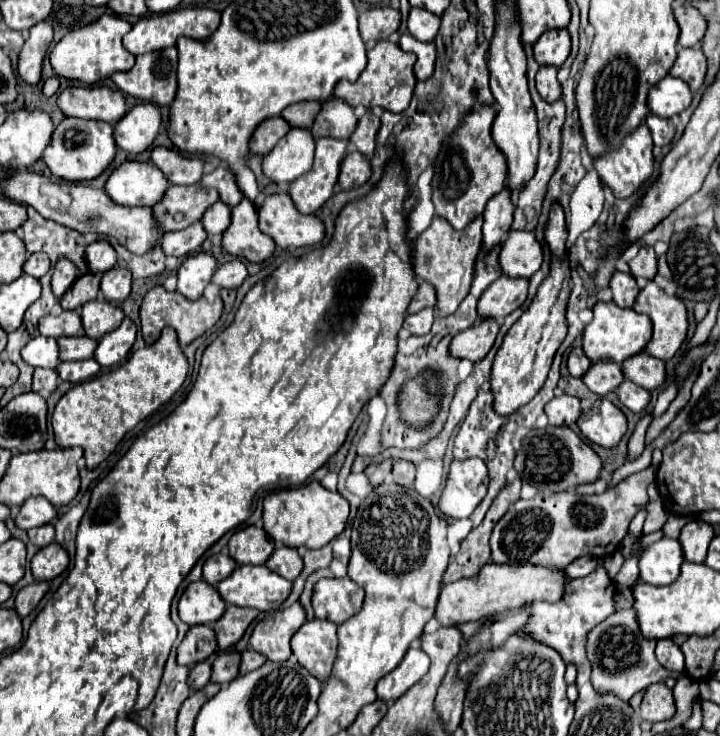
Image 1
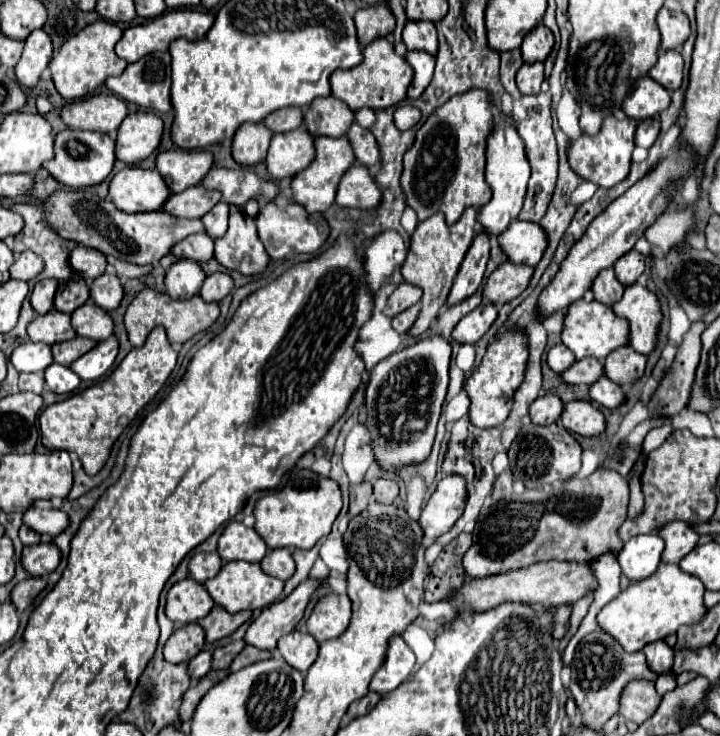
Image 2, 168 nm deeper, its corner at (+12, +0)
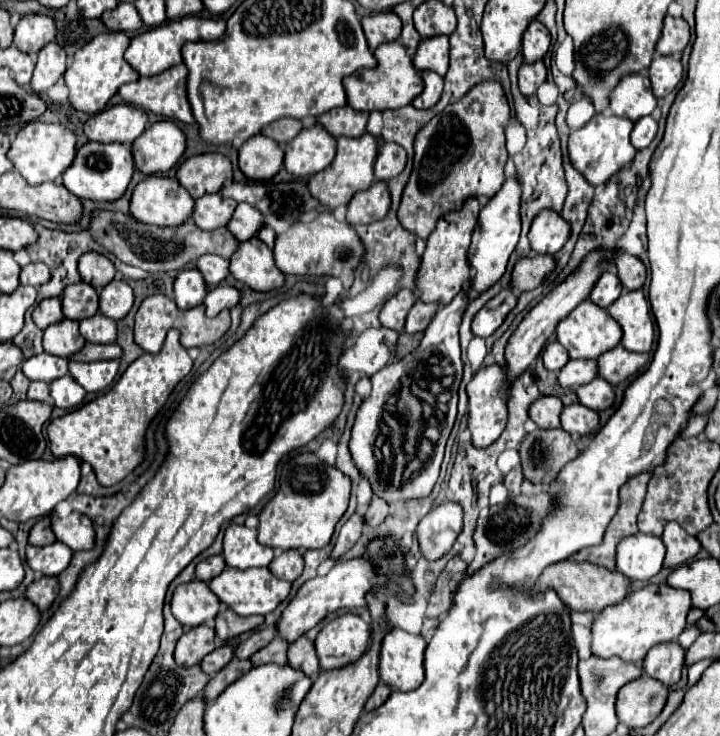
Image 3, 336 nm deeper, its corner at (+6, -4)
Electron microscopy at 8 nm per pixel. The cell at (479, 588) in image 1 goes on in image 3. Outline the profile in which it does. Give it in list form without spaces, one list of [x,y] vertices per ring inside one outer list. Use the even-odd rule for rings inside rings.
[[[558,562],[548,566],[542,576],[538,578],[538,582],[534,584],[536,592],[546,592],[546,590],[554,590],[558,594],[558,598],[562,598],[562,602],[570,608],[570,610],[602,610],[610,604],[618,604],[630,590],[630,580],[624,578],[624,574],[618,572],[610,572],[602,566],[594,566],[590,562]]]

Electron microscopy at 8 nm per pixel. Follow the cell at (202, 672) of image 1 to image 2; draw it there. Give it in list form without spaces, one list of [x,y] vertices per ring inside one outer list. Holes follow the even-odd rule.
[[[202,650],[198,656],[194,656],[188,662],[188,672],[192,674],[192,682],[206,676],[210,672],[210,668],[212,668],[212,650]]]

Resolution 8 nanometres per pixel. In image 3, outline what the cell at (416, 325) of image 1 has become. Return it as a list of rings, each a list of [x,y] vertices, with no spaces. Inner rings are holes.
[[[416,302],[416,306],[410,310],[410,314],[408,314],[408,318],[406,318],[404,330],[410,332],[410,334],[424,330],[424,328],[430,324],[430,320],[434,318],[436,310],[438,310],[438,306],[434,306],[434,304]]]

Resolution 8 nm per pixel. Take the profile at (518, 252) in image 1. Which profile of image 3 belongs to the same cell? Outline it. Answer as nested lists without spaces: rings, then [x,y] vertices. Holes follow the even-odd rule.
[[[544,210],[532,220],[528,232],[530,248],[536,254],[556,254],[566,244],[568,232],[570,230],[562,220],[562,216],[558,216],[558,212]]]

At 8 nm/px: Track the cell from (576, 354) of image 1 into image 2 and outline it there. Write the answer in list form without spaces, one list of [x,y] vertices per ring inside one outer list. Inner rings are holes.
[[[556,344],[548,350],[548,366],[556,374],[562,374],[562,370],[566,370],[572,362],[574,362],[574,354],[564,344]]]

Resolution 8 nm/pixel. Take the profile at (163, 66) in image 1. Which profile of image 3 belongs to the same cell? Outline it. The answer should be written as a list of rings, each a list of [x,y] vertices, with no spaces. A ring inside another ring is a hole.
[[[176,64],[156,76],[140,76],[136,82],[120,86],[118,94],[126,104],[190,124],[194,118],[186,98],[186,76],[188,68]]]

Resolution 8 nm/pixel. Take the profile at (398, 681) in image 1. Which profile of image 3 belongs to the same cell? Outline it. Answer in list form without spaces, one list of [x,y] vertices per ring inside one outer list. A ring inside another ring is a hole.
[[[400,628],[388,632],[380,650],[380,678],[392,690],[408,692],[424,680],[426,640]]]

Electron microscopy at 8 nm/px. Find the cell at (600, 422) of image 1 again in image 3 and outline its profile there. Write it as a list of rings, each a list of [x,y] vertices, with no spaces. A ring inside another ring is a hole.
[[[570,404],[562,410],[562,428],[570,434],[578,434],[578,436],[586,436],[590,432],[594,432],[600,424],[600,416],[598,412],[582,406],[582,404]]]

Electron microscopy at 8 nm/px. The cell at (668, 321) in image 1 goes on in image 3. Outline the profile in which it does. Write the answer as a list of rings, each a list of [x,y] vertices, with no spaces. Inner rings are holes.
[[[642,290],[624,292],[614,304],[608,306],[608,314],[622,326],[622,346],[630,352],[650,352],[654,342],[654,324],[650,318],[650,304]]]

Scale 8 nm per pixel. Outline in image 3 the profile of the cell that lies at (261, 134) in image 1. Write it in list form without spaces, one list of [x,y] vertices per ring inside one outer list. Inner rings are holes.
[[[256,134],[238,150],[238,166],[252,180],[270,180],[282,168],[282,148],[264,134]]]

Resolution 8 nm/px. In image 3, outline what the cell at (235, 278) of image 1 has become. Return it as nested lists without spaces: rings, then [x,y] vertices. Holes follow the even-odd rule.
[[[214,286],[210,288],[210,292],[204,298],[204,306],[206,306],[206,316],[216,316],[220,314],[224,308],[234,308],[240,300],[240,292],[234,286]]]

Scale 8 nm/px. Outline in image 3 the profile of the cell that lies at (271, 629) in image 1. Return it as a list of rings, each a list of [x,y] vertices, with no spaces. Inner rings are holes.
[[[356,558],[356,560],[348,560],[348,562],[336,564],[326,576],[316,576],[316,578],[304,582],[300,586],[298,594],[284,608],[280,620],[276,622],[278,636],[282,636],[286,642],[294,642],[304,632],[314,628],[326,614],[338,610],[340,606],[342,608],[366,606],[364,596],[366,596],[366,592],[370,592],[374,588],[372,578],[374,578],[374,570],[372,570],[370,562],[366,562],[364,558]]]

